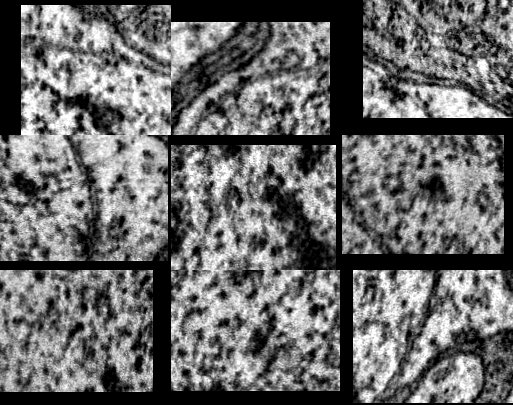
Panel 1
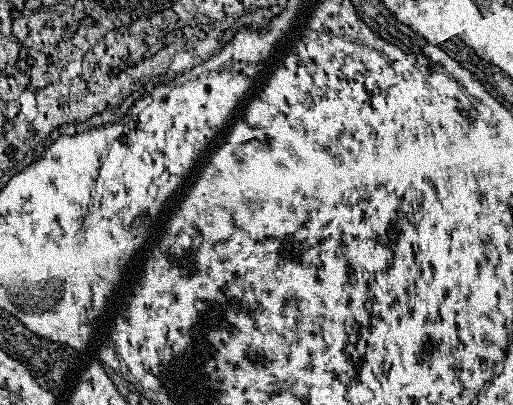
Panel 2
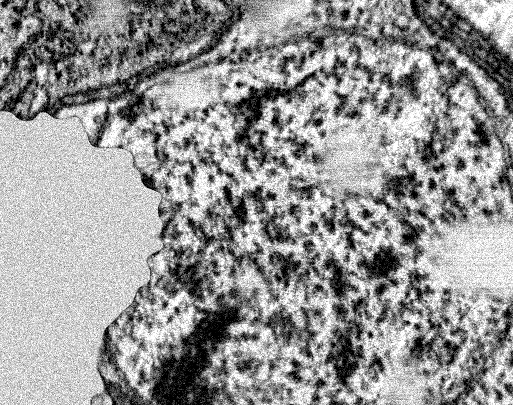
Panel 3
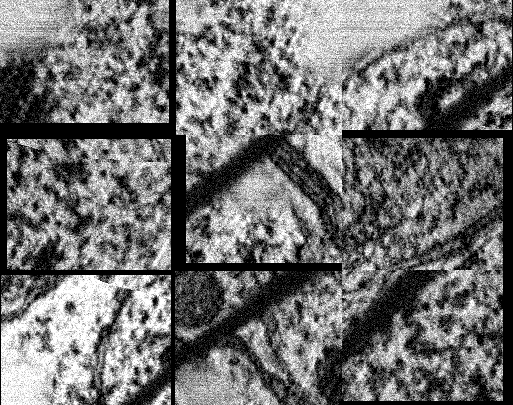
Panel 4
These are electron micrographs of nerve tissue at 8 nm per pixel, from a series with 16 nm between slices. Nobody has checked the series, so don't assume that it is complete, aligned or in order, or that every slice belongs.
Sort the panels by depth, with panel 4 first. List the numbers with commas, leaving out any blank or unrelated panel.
4, 3, 1, 2

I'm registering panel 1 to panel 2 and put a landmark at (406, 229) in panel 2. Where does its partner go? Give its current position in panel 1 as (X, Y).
(97, 376)

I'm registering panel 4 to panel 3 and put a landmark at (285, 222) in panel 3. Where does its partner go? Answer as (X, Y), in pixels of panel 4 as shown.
(434, 335)

